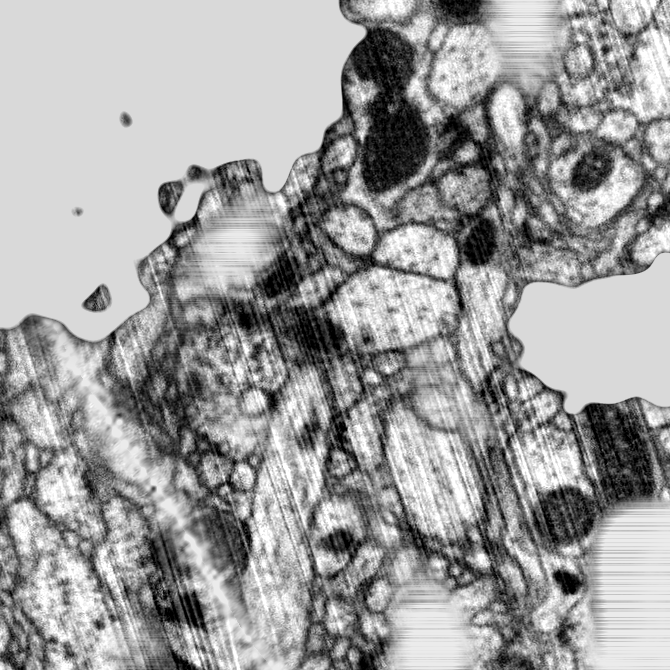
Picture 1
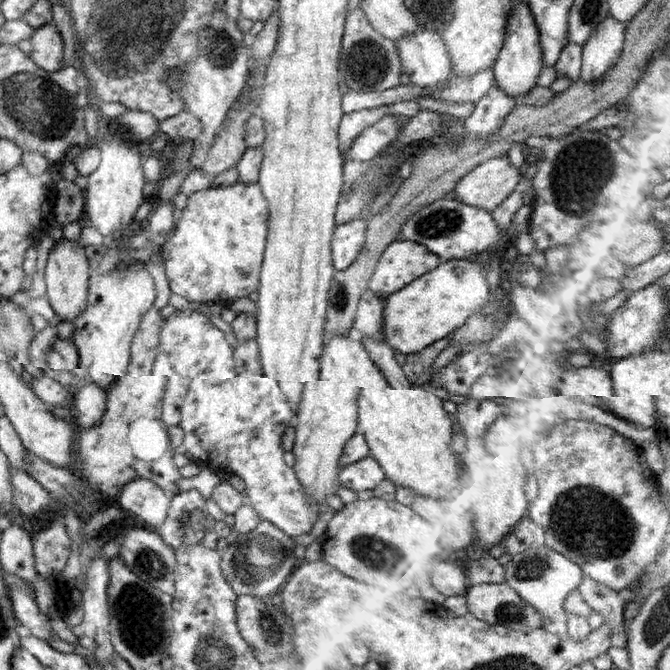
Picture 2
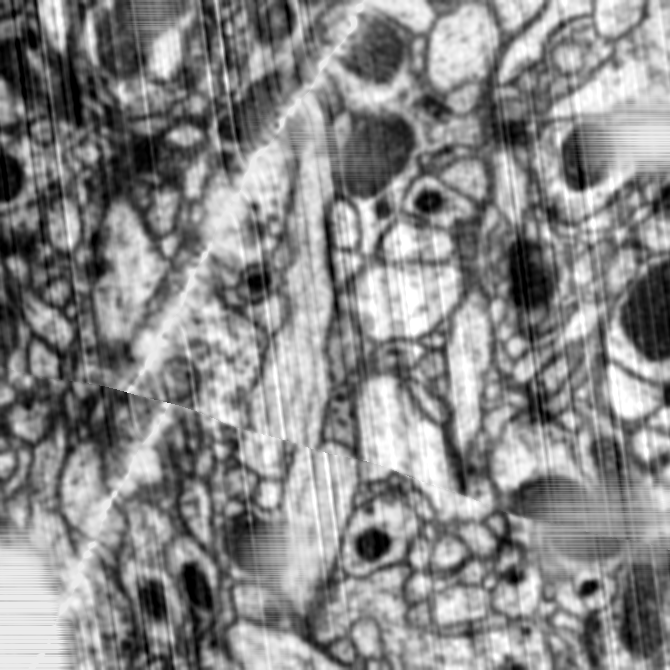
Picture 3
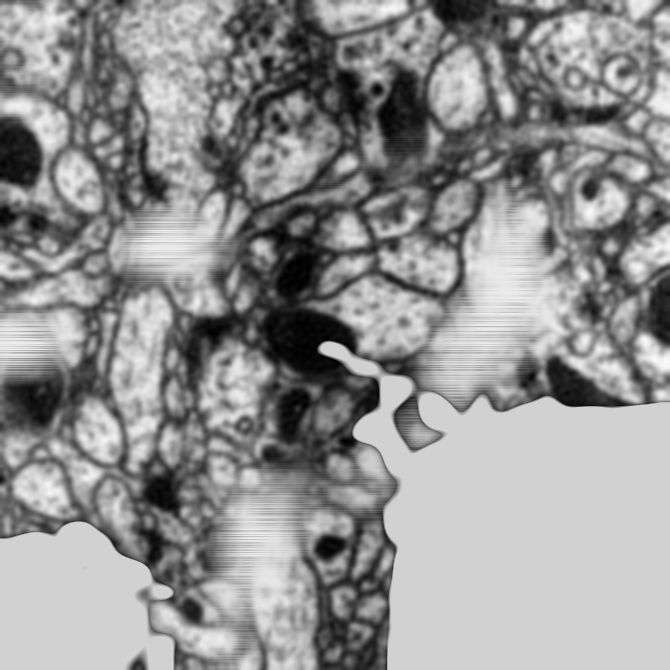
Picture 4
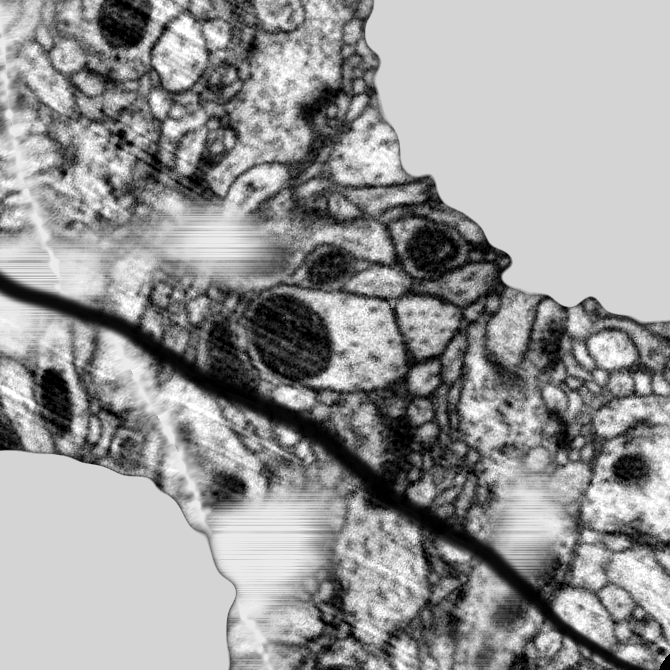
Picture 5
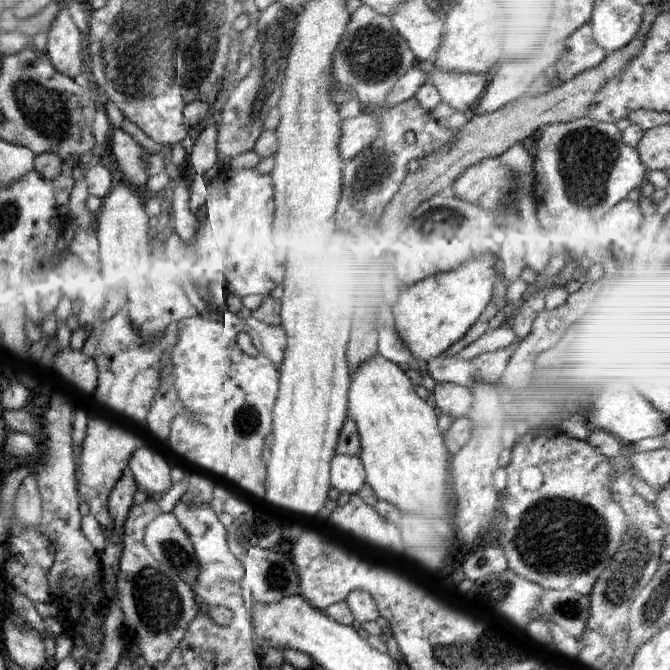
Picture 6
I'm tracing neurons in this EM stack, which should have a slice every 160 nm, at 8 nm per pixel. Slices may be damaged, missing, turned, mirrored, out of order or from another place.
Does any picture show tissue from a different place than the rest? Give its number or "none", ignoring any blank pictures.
none

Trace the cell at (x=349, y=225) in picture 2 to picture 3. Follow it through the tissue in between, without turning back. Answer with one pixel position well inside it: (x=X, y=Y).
(x=344, y=227)

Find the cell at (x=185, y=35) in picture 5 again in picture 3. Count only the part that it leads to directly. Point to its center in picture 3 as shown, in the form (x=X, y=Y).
(x=64, y=218)

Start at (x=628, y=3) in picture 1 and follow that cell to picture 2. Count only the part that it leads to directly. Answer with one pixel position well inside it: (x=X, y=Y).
(x=601, y=53)

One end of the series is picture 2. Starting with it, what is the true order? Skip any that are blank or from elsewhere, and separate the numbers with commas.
2, 6, 3, 1, 4, 5

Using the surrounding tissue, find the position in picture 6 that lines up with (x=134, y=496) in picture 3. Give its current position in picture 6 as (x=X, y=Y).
(x=138, y=487)

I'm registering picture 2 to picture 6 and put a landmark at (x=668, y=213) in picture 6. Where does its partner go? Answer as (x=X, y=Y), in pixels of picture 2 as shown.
(x=668, y=206)

